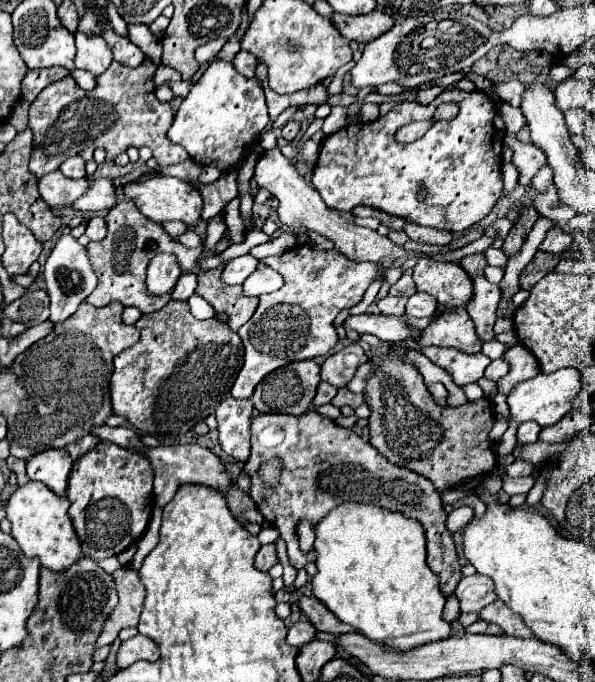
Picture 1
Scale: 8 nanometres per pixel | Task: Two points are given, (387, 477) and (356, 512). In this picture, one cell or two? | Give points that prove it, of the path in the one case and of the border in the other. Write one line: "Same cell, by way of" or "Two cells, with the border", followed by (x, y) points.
Two cells, with the border (314, 526), (334, 507), (342, 503), (362, 502), (363, 504), (376, 504), (390, 511), (416, 518), (422, 524), (425, 531), (427, 553)

